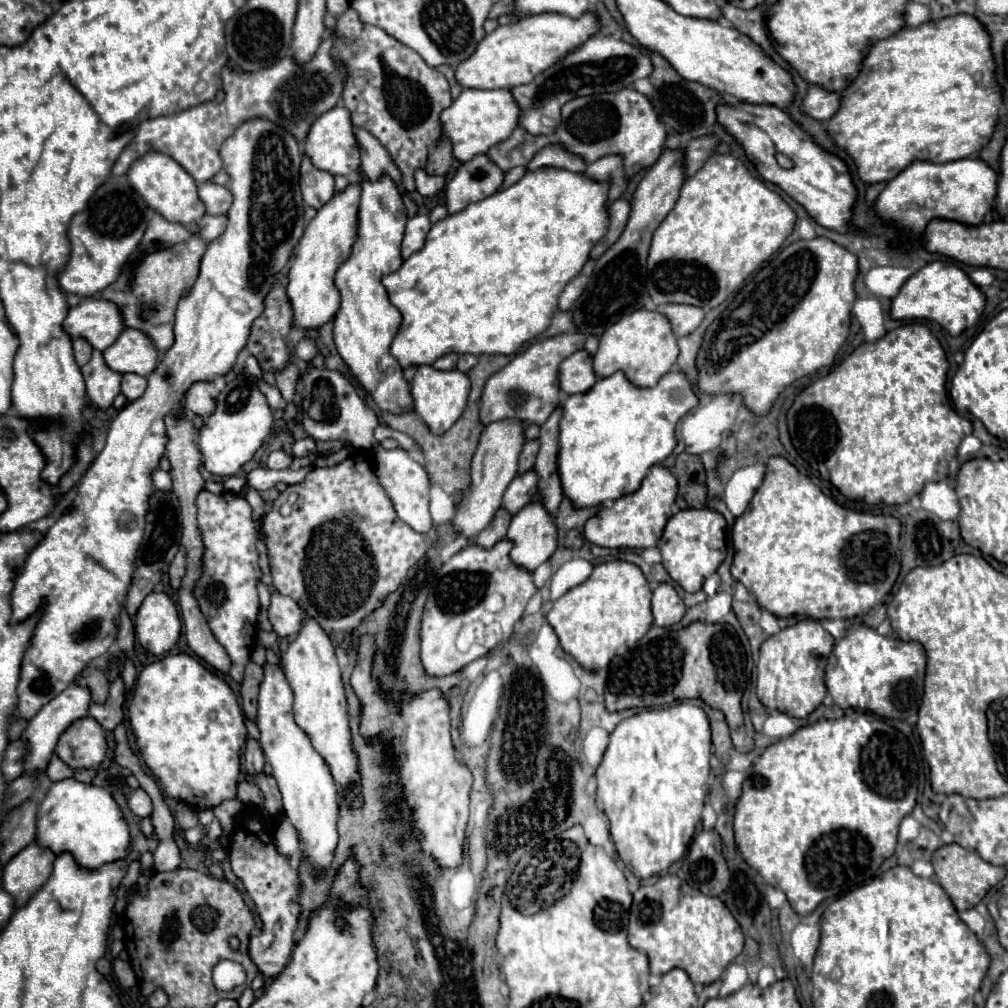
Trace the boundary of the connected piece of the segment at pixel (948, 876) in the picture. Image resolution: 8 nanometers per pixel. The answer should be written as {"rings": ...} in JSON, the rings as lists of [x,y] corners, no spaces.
{"rings":[[[948,844],[948,846],[938,848],[932,854],[932,866],[934,866],[934,874],[940,882],[940,886],[944,888],[944,892],[948,894],[948,898],[952,900],[952,904],[958,912],[974,908],[990,892],[990,888],[994,888],[1006,876],[1006,870],[1002,866],[992,866],[992,864],[984,862],[976,852],[966,850],[958,844]]]}

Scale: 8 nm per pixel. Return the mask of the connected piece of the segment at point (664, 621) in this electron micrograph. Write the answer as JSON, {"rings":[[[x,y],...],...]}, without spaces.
{"rings":[[[658,584],[652,594],[652,614],[656,626],[672,626],[682,620],[686,606],[670,584]]]}

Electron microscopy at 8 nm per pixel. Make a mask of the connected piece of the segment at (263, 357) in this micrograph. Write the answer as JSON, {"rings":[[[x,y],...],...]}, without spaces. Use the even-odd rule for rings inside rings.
{"rings":[[[282,278],[280,284],[270,290],[270,294],[268,294],[268,298],[264,302],[266,308],[254,320],[252,332],[250,332],[250,338],[248,338],[248,344],[246,344],[246,348],[252,352],[252,356],[260,362],[260,368],[262,370],[280,370],[290,360],[290,350],[288,350],[284,338],[292,330],[292,308],[290,308],[290,302],[288,302],[288,296],[286,296],[284,286],[286,286],[286,278]]]}

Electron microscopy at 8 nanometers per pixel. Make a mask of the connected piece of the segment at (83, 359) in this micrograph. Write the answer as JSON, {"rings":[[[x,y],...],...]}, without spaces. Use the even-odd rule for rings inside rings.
{"rings":[[[74,338],[72,340],[72,346],[74,346],[76,364],[78,366],[84,366],[90,360],[90,356],[92,356],[92,346],[88,346],[88,342],[84,342],[82,338]]]}

